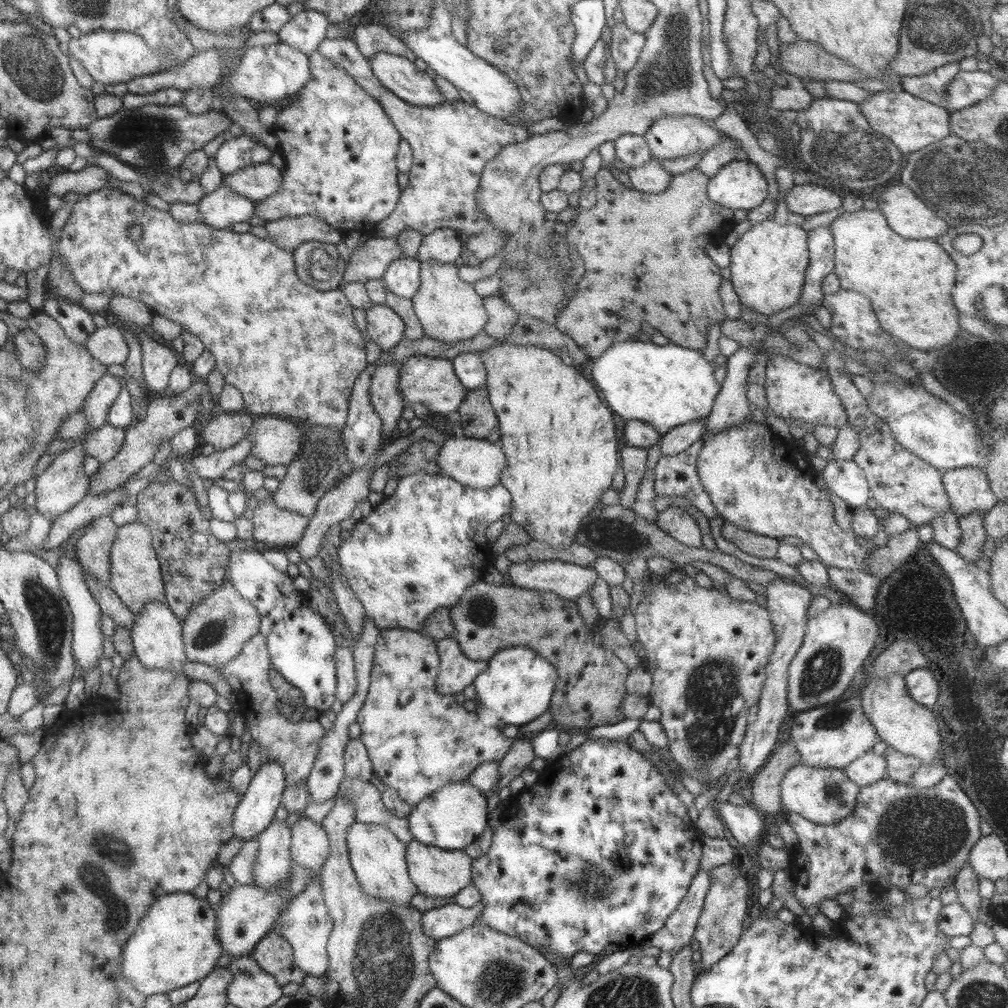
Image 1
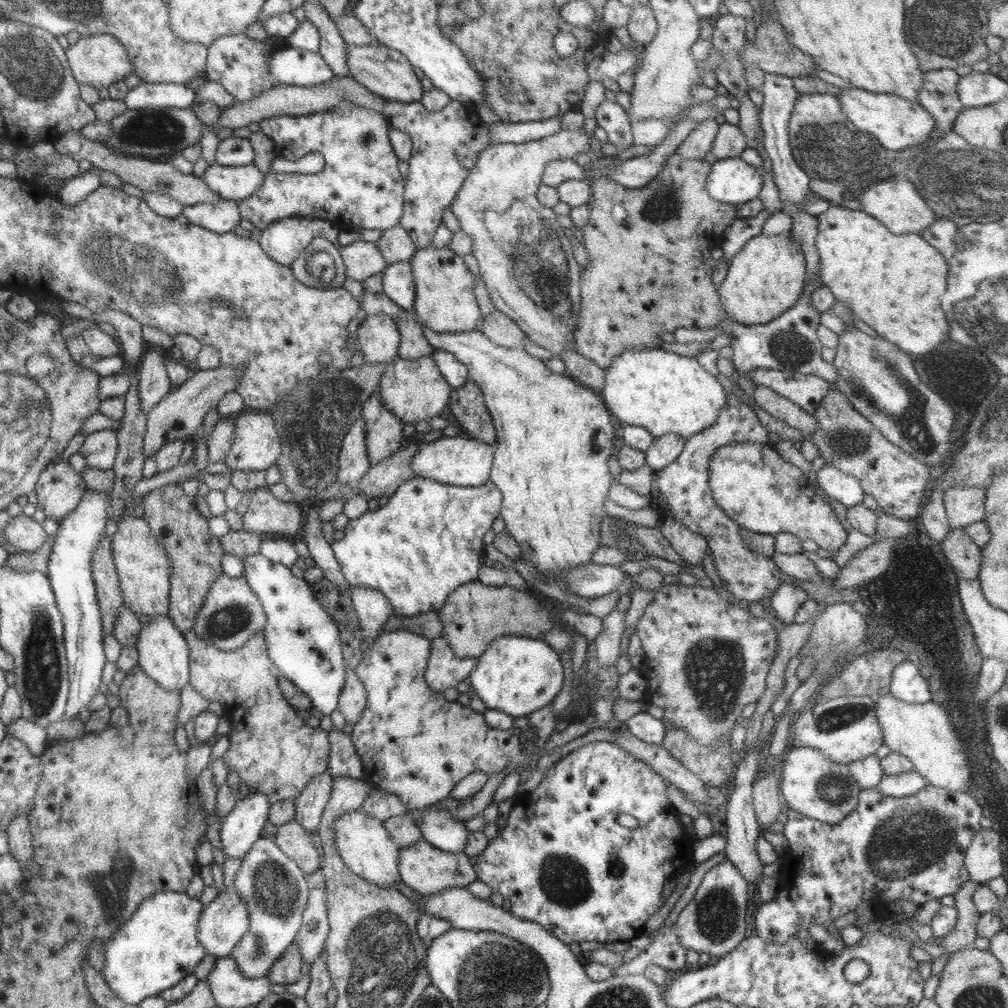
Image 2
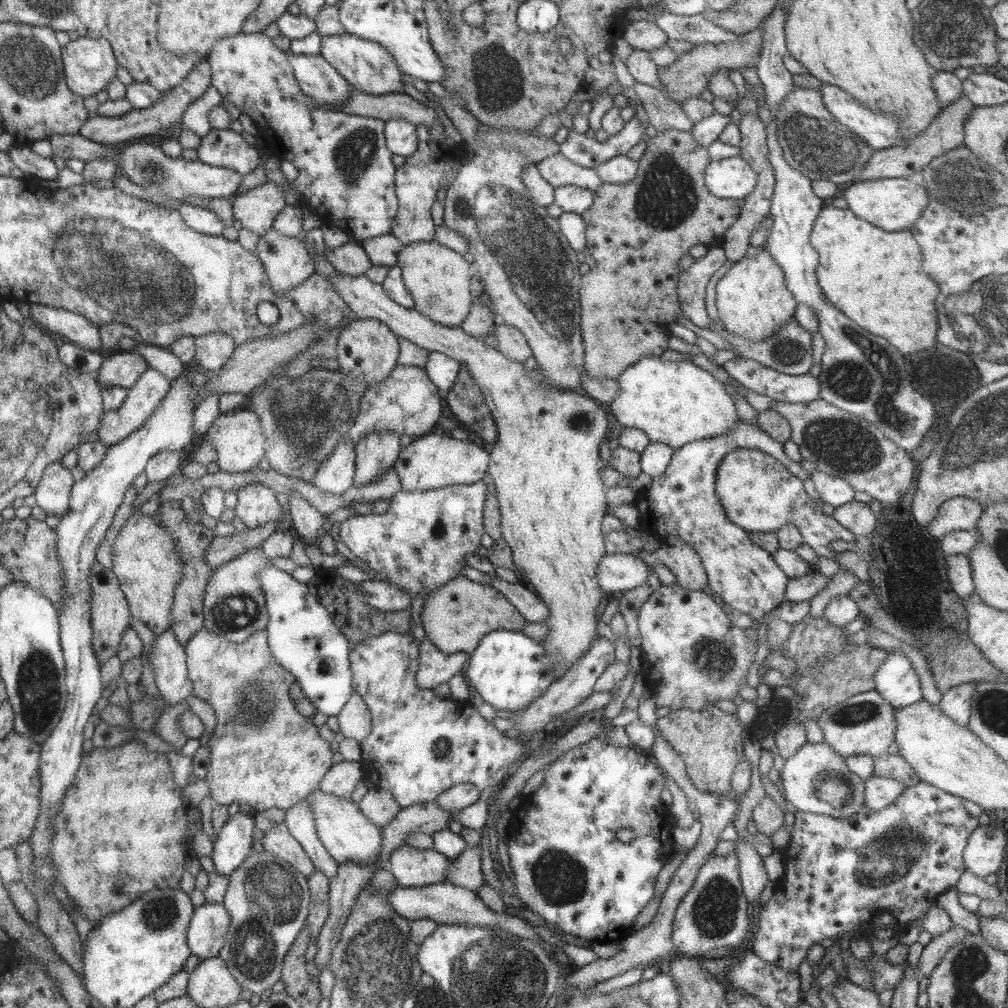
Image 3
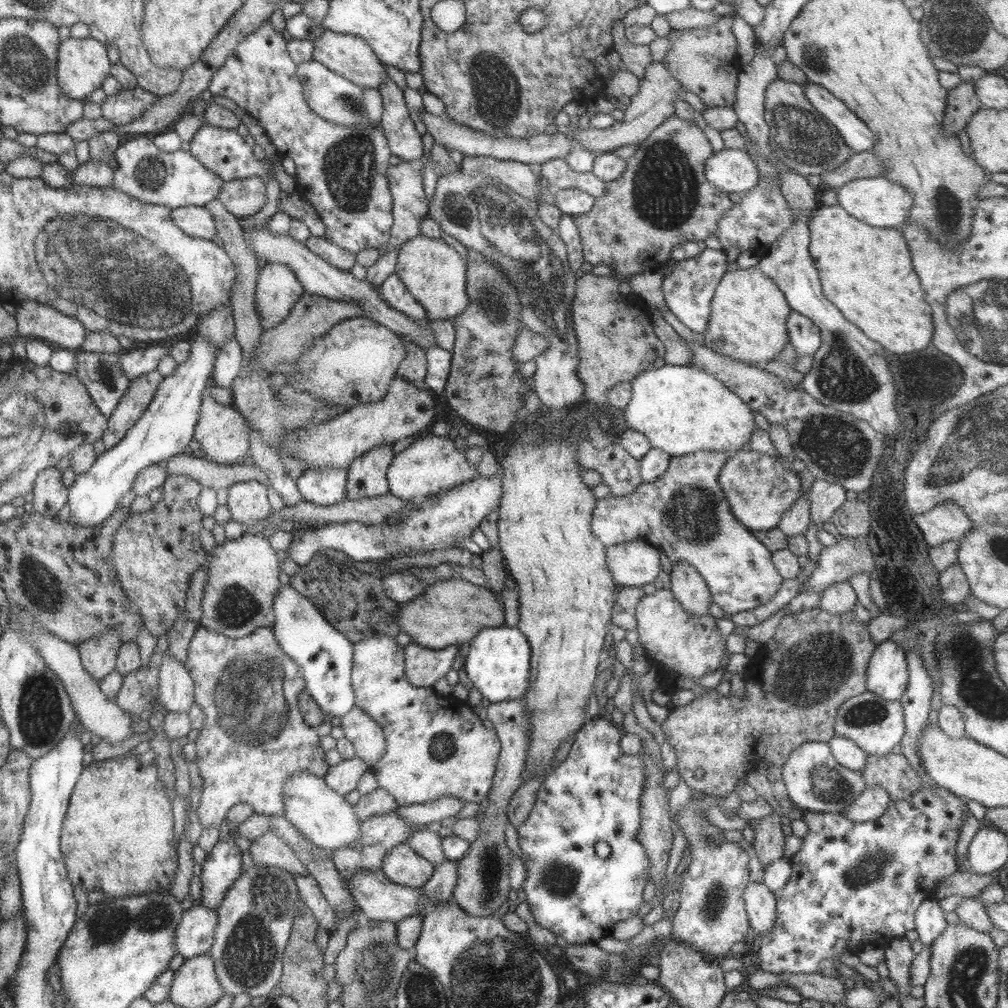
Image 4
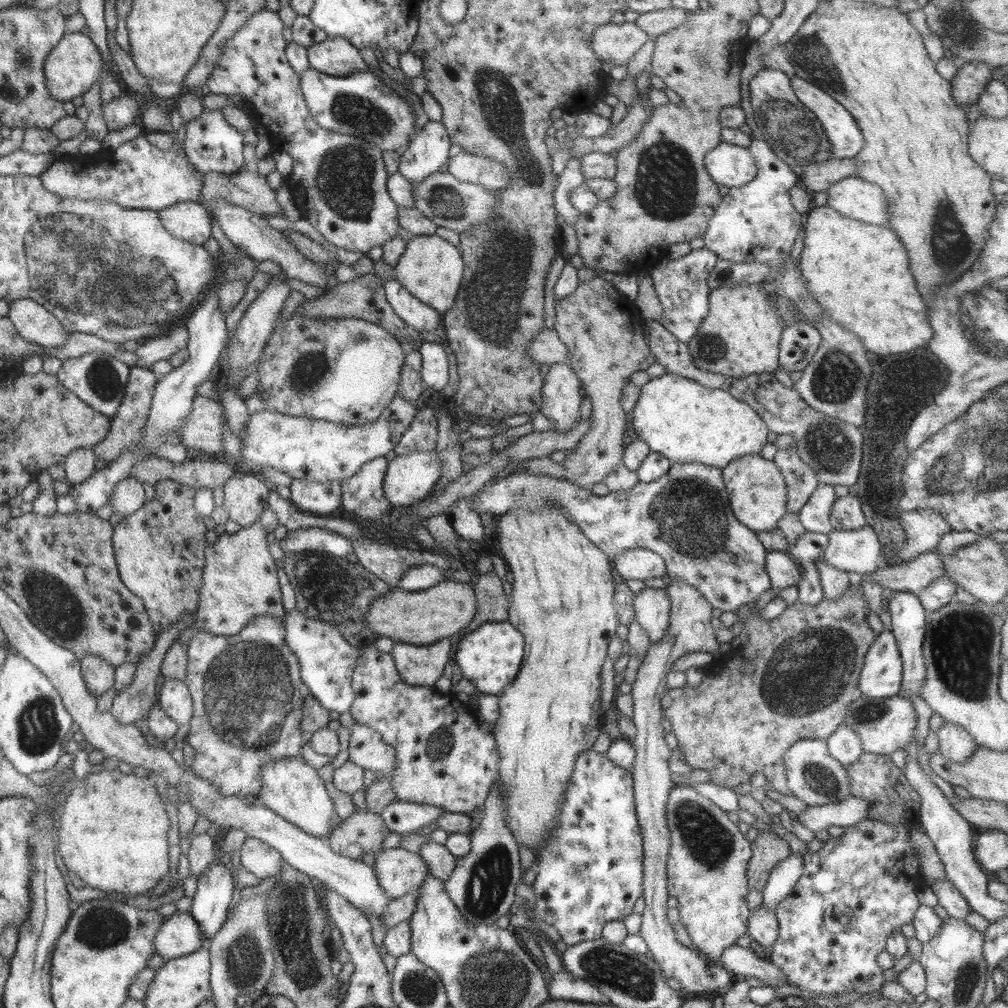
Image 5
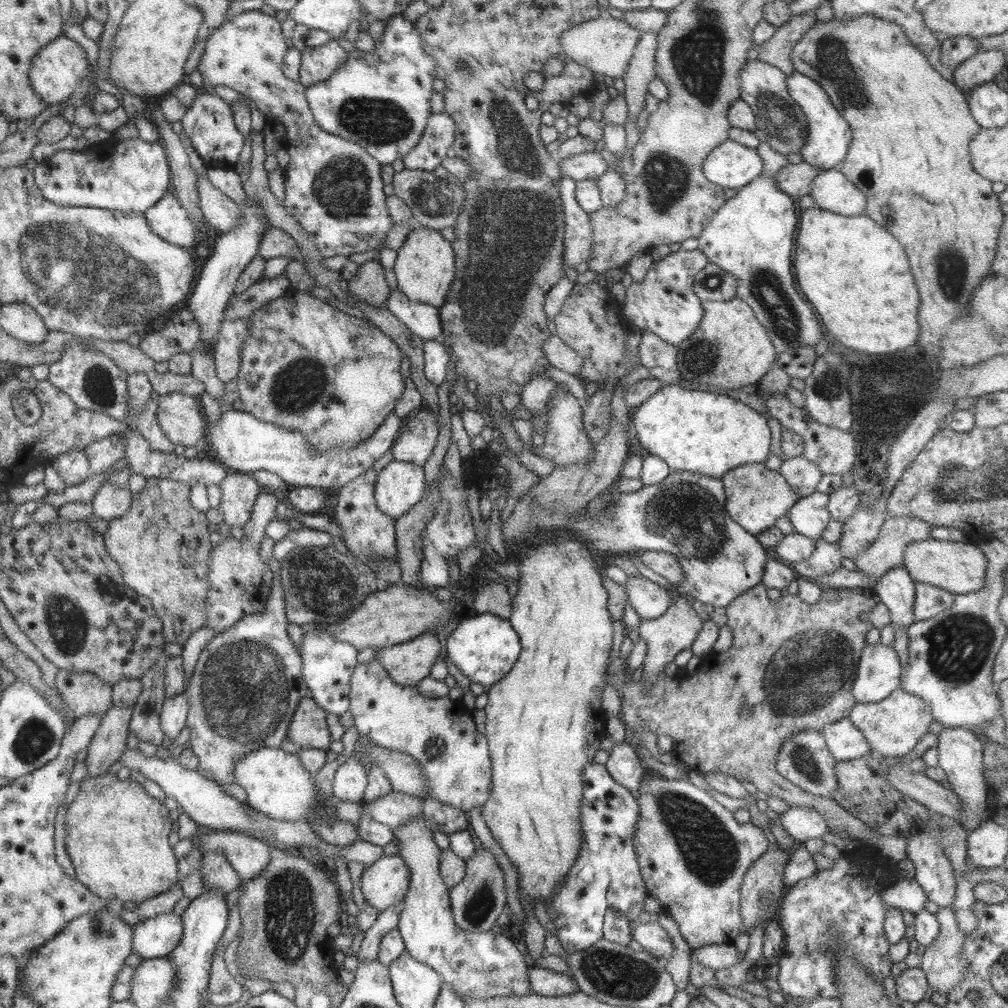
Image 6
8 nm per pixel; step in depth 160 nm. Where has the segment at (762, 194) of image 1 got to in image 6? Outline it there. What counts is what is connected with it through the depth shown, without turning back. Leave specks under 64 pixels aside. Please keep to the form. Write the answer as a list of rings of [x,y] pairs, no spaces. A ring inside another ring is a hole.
[[[729,138],[710,152],[702,168],[712,184],[739,189],[761,176],[763,163],[757,149]]]

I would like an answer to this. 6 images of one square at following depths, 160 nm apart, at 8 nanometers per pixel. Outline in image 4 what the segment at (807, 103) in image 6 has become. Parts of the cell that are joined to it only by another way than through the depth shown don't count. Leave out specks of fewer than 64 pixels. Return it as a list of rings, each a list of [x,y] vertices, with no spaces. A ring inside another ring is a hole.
[[[806,82],[804,95],[810,104],[837,128],[851,152],[861,153],[872,150],[877,136],[868,125],[856,116],[837,96],[818,84]]]

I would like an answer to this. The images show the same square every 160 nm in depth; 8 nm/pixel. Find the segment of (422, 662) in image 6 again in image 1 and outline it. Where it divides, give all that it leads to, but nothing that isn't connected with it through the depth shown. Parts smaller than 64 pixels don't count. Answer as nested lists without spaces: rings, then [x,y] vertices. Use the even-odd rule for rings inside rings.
[[[453,636],[437,640],[435,643],[440,657],[435,689],[443,695],[462,692],[488,666],[487,661],[468,658]]]

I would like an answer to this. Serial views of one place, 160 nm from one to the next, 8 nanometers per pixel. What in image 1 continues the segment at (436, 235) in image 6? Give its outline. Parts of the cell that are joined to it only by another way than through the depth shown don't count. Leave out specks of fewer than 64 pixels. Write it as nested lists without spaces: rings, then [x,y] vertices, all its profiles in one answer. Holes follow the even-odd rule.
[[[422,261],[420,289],[411,300],[414,313],[422,324],[425,335],[432,340],[446,343],[447,346],[476,337],[484,332],[488,323],[483,299],[478,296],[473,284],[460,279],[458,267],[454,263]]]

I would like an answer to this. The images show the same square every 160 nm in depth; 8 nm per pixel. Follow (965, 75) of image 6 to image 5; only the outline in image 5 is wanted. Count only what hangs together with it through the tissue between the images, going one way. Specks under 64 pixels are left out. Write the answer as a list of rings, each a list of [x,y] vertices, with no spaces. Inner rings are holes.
[[[965,62],[962,67],[957,70],[956,76],[951,80],[951,94],[956,102],[959,102],[965,111],[972,104],[977,105],[980,94],[984,92],[986,85],[992,80],[992,68],[983,62]]]

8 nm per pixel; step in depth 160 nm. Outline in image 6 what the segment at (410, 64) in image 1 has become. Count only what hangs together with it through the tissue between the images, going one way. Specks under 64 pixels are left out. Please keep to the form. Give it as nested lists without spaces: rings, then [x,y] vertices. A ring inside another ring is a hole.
[[[334,39],[322,46],[304,49],[301,51],[299,83],[308,88],[317,82],[330,79],[348,57],[349,53]]]

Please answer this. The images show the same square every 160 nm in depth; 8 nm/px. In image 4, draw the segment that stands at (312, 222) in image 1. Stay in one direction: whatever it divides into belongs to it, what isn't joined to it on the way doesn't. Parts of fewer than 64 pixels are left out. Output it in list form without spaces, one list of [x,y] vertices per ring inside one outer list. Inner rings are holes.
[[[269,264],[259,270],[255,290],[255,307],[262,331],[275,328],[291,314],[306,290],[299,277],[285,264]]]

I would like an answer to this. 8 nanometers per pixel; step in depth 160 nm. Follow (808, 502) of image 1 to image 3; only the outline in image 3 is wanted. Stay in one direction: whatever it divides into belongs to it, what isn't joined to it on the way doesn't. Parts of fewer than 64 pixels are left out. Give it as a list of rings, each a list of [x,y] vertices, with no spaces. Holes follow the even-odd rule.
[[[736,448],[729,452],[719,464],[716,473],[716,496],[720,499],[727,517],[747,531],[770,532],[785,524],[795,524],[803,534],[803,542],[809,544],[816,552],[826,558],[833,558],[834,552],[829,550],[832,540],[855,542],[858,536],[844,528],[837,520],[822,513],[820,505],[804,490],[803,480],[794,476],[779,460],[754,448]]]

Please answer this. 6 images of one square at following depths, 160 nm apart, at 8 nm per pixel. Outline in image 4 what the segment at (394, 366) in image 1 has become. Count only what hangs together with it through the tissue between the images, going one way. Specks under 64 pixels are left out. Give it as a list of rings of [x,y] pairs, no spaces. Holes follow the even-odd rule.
[[[385,444],[350,463],[345,498],[358,500],[386,495],[389,492],[387,470],[394,455],[392,444]]]

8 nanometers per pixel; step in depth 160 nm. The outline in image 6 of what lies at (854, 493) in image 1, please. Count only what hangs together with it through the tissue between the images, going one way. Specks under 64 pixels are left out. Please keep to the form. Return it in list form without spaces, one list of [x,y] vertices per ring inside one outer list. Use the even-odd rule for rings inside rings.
[[[821,489],[799,498],[787,514],[795,532],[812,540],[820,539],[831,519],[828,503],[829,494]]]

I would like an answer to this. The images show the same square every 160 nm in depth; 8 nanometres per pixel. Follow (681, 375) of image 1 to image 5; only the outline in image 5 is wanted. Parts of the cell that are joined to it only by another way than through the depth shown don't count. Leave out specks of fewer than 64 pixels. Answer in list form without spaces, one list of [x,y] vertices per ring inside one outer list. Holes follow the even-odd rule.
[[[655,373],[654,377],[641,387],[640,396],[630,414],[632,414],[632,426],[634,426],[634,430],[639,439],[648,444],[651,452],[660,453],[662,456],[668,458],[668,460],[671,460],[672,463],[696,462],[709,467],[722,469],[728,466],[733,460],[741,459],[748,455],[759,455],[763,446],[767,444],[768,434],[770,434],[764,420],[758,416],[758,413],[753,408],[750,408],[749,404],[738,400],[724,389],[706,388],[704,385],[698,384],[694,380],[688,380],[687,378],[671,373]]]

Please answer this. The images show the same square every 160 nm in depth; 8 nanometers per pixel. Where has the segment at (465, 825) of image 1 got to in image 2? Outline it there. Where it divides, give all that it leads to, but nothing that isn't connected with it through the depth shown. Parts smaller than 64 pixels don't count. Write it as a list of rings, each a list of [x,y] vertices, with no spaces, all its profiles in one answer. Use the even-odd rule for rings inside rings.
[[[427,808],[422,819],[416,822],[425,842],[443,852],[463,853],[468,842],[465,821],[452,817],[444,809]]]

